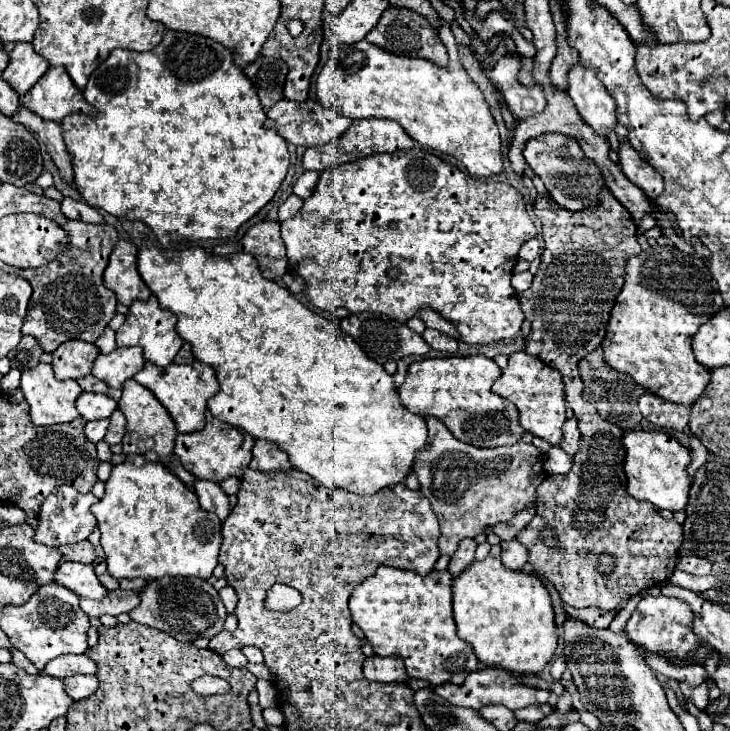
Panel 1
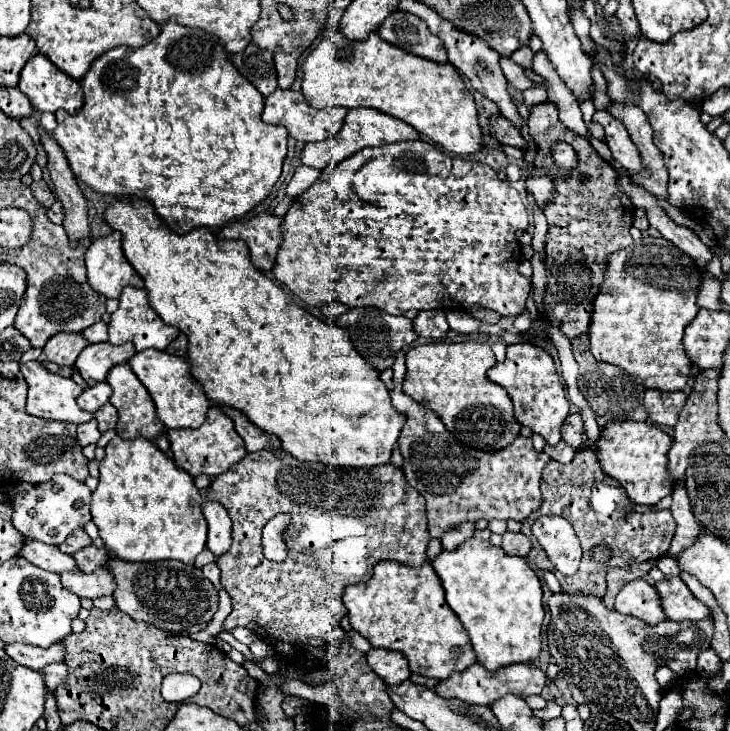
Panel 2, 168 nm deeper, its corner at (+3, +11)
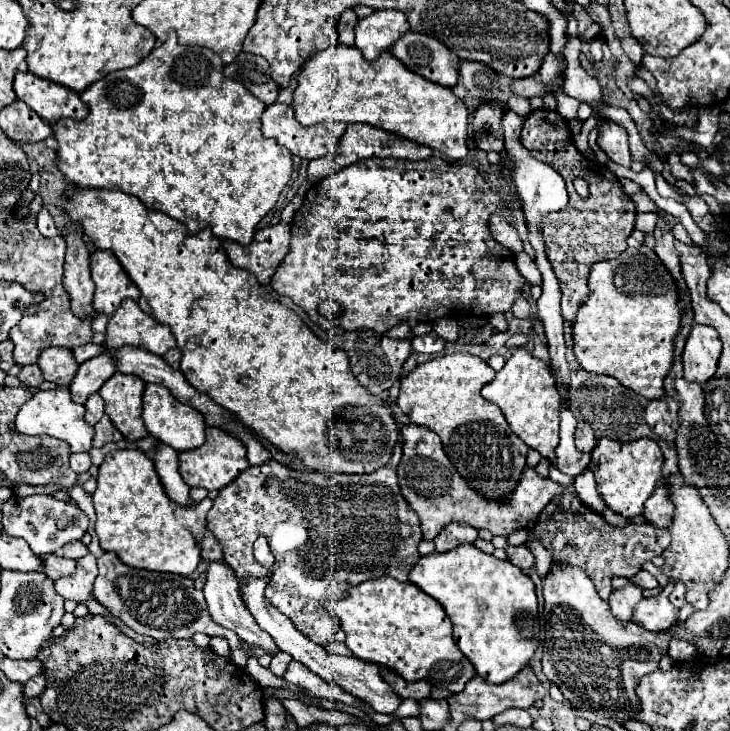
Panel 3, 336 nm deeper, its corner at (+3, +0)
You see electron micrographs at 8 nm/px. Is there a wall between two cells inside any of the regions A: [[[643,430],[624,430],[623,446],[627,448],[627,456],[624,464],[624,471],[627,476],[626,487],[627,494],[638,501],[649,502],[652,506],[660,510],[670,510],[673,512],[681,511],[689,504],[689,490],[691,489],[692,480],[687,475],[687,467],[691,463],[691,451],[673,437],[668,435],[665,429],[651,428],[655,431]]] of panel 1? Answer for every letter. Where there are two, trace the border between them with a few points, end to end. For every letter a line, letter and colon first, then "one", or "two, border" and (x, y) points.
A: one

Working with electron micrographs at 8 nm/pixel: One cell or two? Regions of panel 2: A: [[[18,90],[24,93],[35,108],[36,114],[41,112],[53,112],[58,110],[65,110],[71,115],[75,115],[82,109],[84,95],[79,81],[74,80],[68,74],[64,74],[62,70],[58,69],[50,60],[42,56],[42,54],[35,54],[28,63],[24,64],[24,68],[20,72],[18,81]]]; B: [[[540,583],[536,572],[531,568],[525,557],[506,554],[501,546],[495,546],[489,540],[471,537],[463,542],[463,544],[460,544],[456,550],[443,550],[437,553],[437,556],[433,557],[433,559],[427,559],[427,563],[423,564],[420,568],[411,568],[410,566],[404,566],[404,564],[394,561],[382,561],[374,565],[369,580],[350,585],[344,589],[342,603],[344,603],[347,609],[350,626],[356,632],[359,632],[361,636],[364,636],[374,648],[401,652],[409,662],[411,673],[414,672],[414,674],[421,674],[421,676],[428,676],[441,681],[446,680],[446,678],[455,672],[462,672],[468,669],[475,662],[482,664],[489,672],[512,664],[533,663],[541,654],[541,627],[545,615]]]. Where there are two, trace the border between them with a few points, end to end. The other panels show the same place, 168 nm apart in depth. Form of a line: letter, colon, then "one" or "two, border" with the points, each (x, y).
A: one
B: two, border (427, 562), (440, 580), (447, 605), (467, 633), (477, 661)

